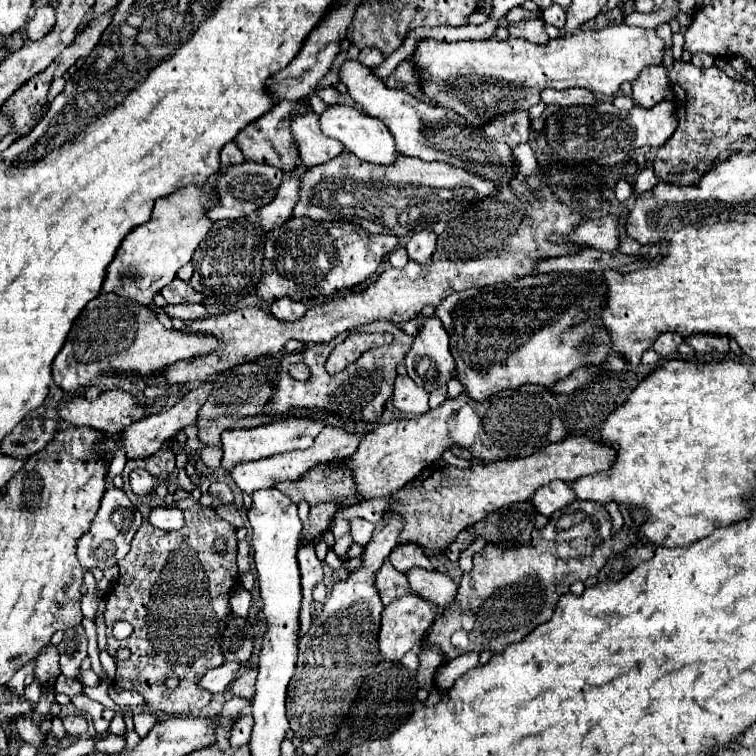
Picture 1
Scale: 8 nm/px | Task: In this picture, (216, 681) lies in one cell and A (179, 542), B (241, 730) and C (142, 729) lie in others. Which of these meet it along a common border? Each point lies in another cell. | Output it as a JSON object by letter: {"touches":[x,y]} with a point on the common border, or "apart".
{"A":{"touches":[204,675]},"B":"apart","C":"apart"}

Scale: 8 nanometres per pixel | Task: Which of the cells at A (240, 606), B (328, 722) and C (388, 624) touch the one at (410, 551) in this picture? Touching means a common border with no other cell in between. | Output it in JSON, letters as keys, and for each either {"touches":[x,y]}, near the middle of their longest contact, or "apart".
{"A":"apart","B":{"touches":[391,550]},"C":"apart"}

